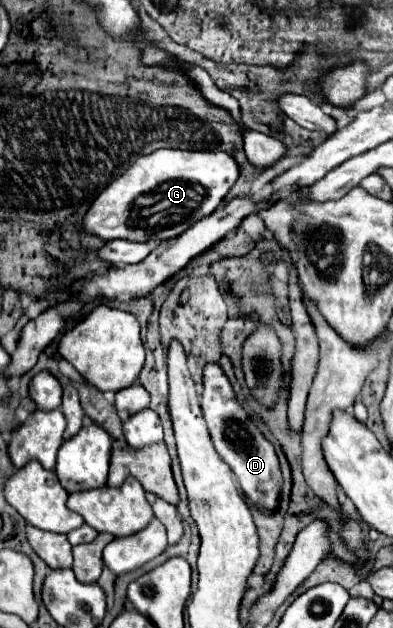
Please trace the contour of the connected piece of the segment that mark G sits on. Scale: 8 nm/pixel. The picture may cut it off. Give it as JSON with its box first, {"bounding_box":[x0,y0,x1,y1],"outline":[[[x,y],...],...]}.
{"bounding_box":[84,150,240,264],"outline":[[[156,150],[138,158],[96,198],[84,218],[84,226],[90,234],[112,240],[98,252],[102,260],[110,264],[136,264],[150,254],[150,248],[138,242],[162,242],[180,236],[188,226],[212,214],[222,204],[238,176],[240,166],[226,152]]]}

